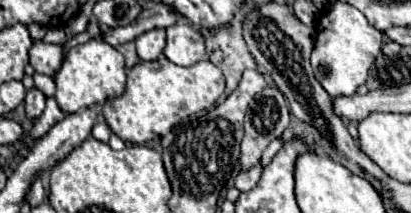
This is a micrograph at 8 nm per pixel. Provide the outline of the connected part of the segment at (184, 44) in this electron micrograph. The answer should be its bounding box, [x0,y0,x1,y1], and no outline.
[163,22,205,66]

